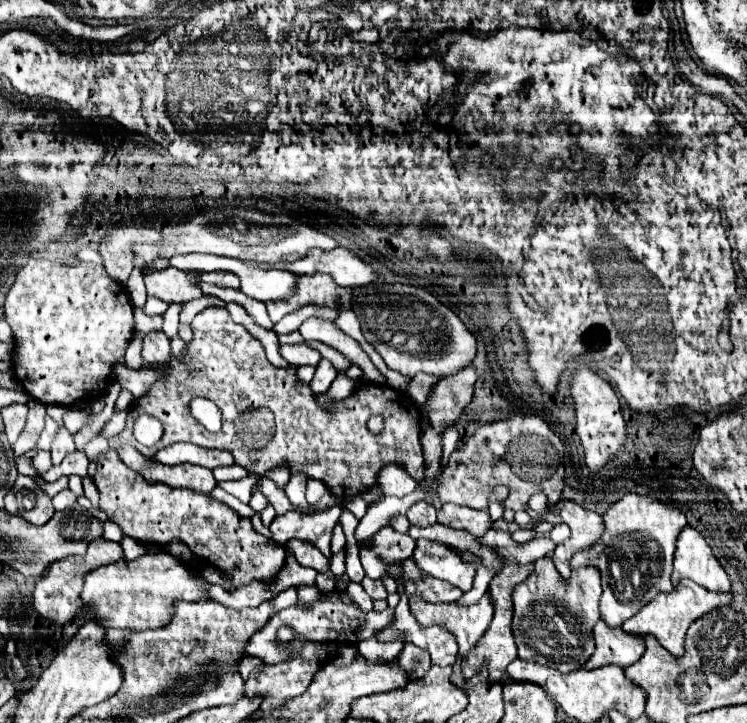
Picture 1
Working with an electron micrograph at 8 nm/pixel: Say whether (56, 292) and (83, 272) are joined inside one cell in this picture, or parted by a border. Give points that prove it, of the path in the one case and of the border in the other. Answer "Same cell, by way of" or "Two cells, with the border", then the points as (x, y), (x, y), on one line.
Same cell, by way of (70, 281)

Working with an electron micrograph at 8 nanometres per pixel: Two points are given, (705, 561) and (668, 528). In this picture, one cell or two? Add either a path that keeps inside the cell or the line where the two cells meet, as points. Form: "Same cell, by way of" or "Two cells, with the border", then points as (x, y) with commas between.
Two cells, with the border (675, 586), (672, 585), (671, 576), (674, 570), (677, 538), (679, 538), (683, 528), (688, 525)

